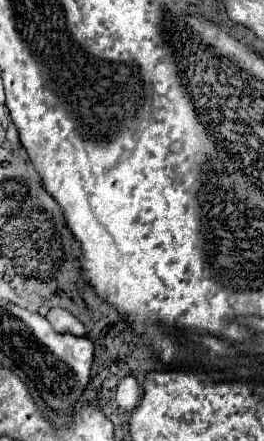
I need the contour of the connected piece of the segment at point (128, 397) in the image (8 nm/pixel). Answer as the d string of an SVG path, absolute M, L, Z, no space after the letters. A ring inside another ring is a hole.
M125 376L121 378L119 386L117 386L117 394L115 394L115 402L121 410L125 412L133 412L139 404L141 392L139 392L139 384L133 376Z

